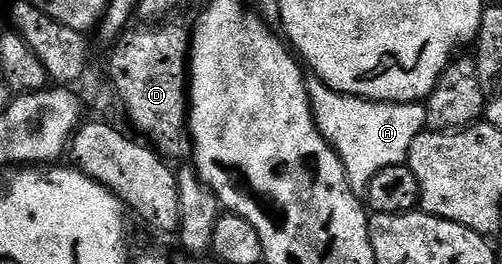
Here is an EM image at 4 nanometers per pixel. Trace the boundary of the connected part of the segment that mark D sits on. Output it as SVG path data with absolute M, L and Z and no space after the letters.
M175 19L132 27L124 32L114 41L109 71L109 83L118 103L123 103L127 111L128 122L168 162L176 162L192 151L189 131L191 28Z

